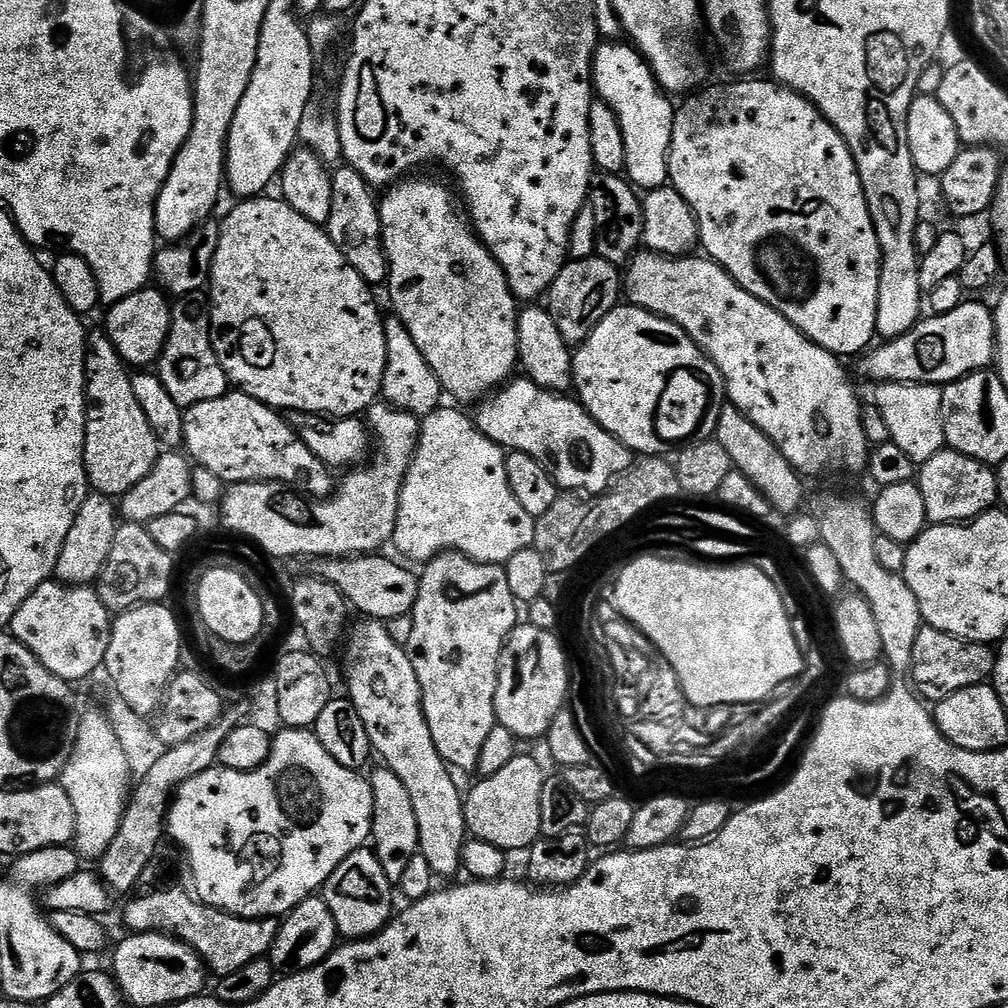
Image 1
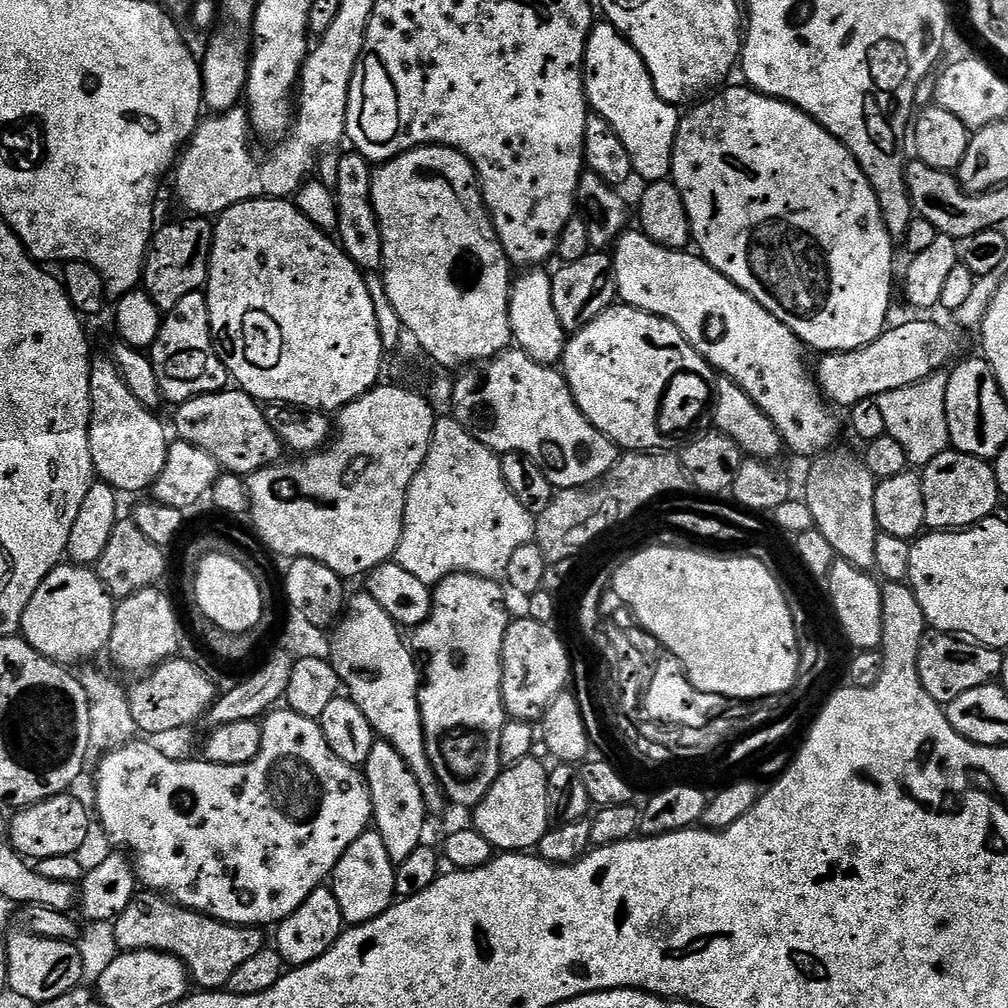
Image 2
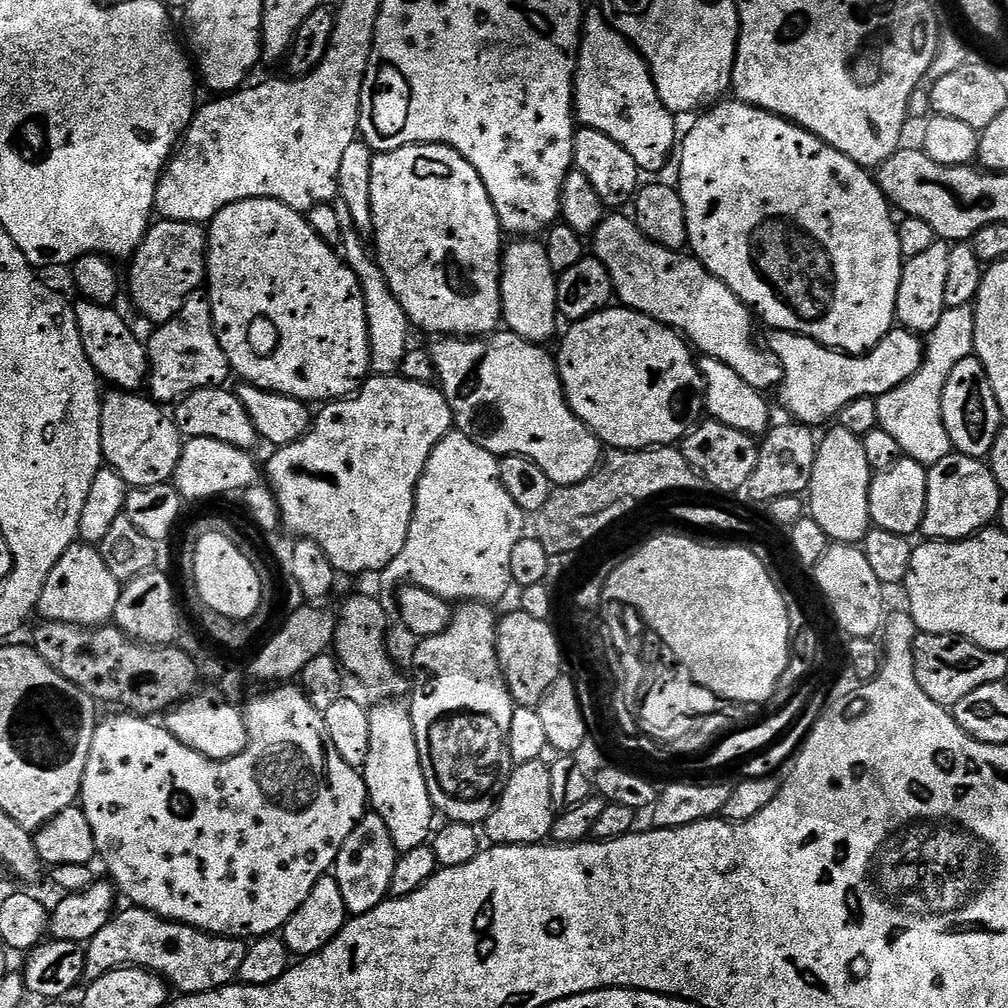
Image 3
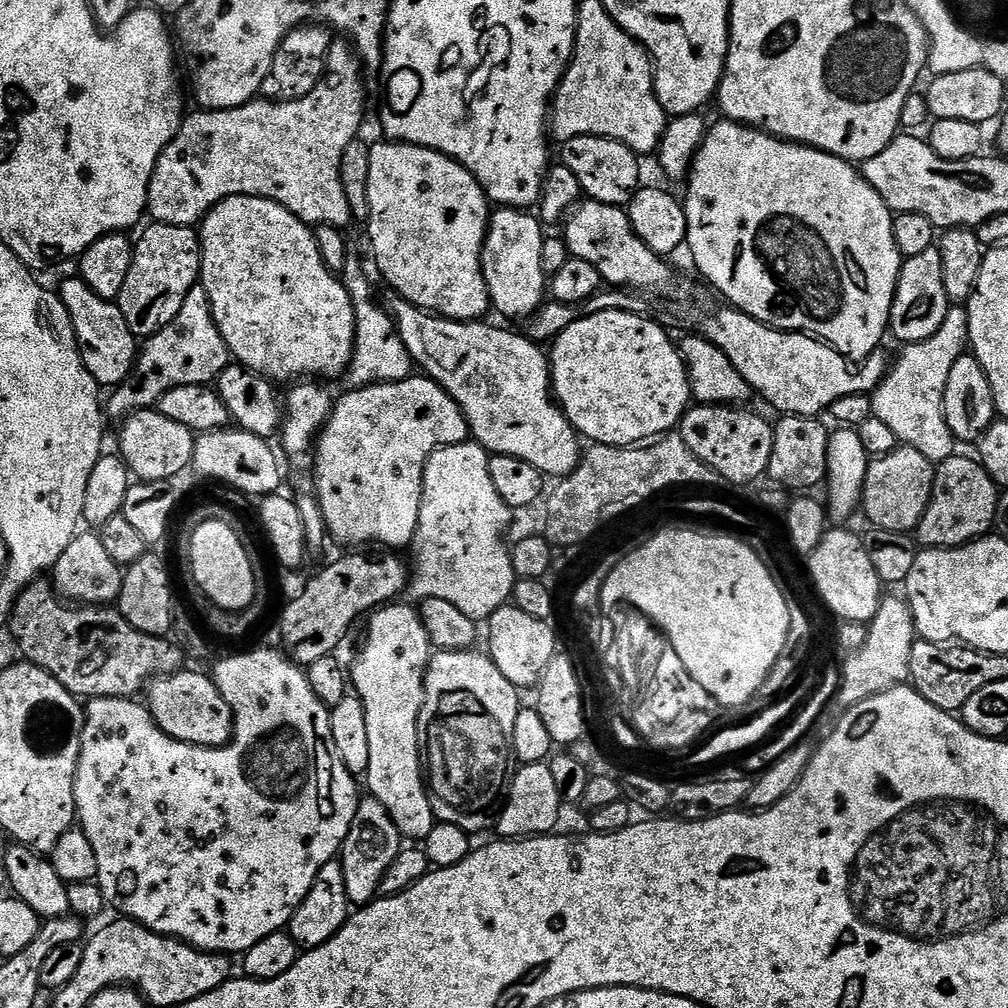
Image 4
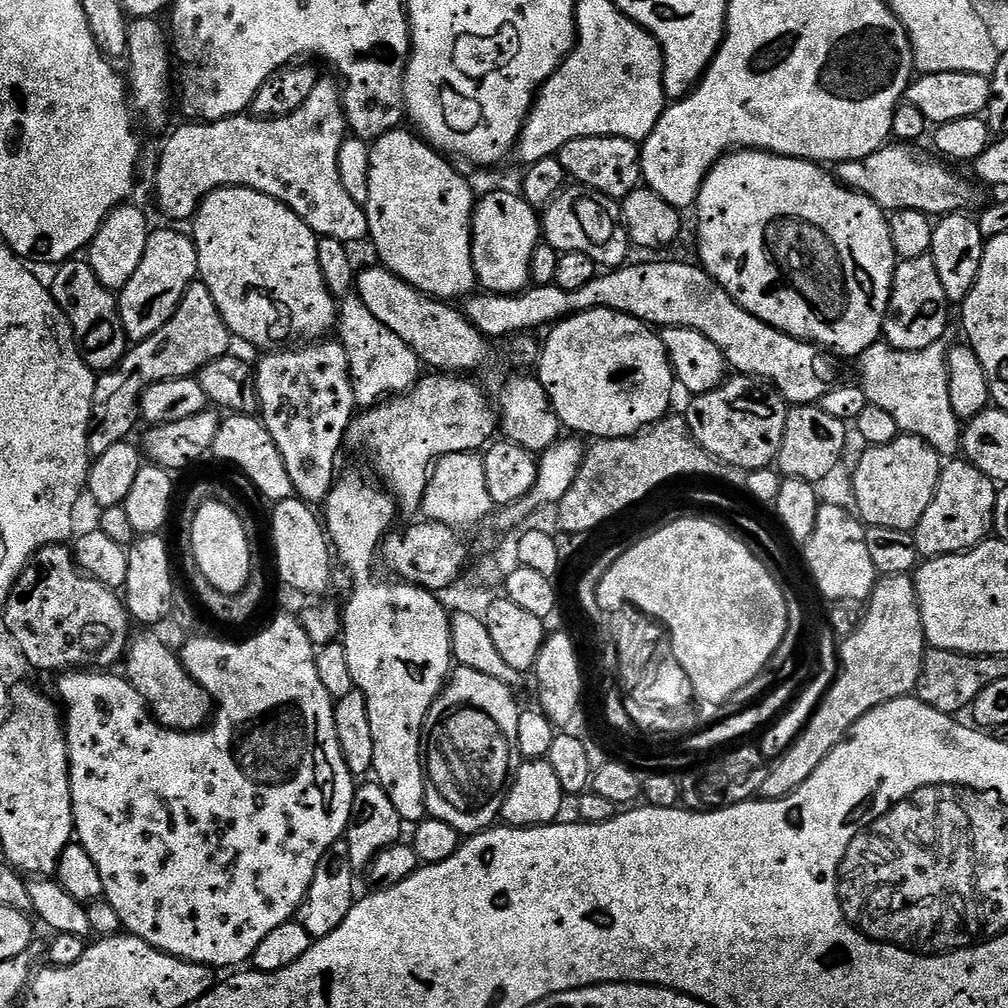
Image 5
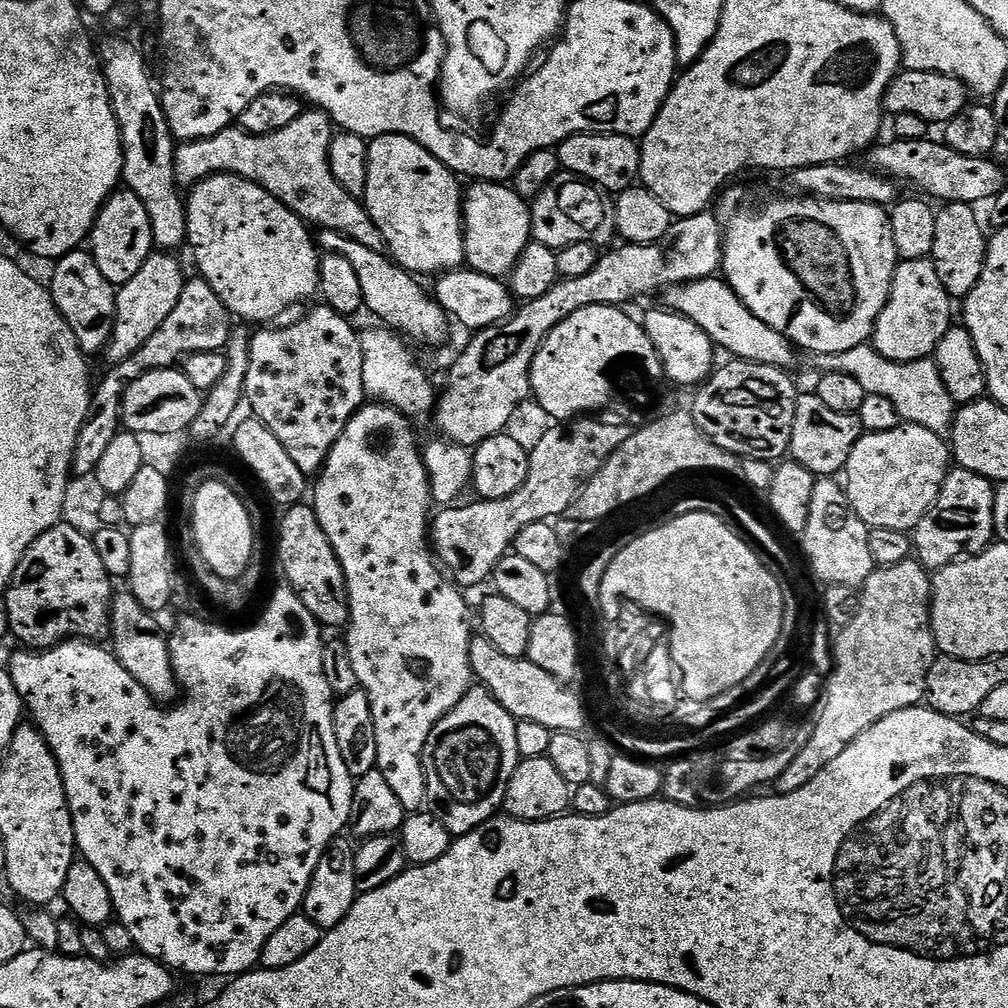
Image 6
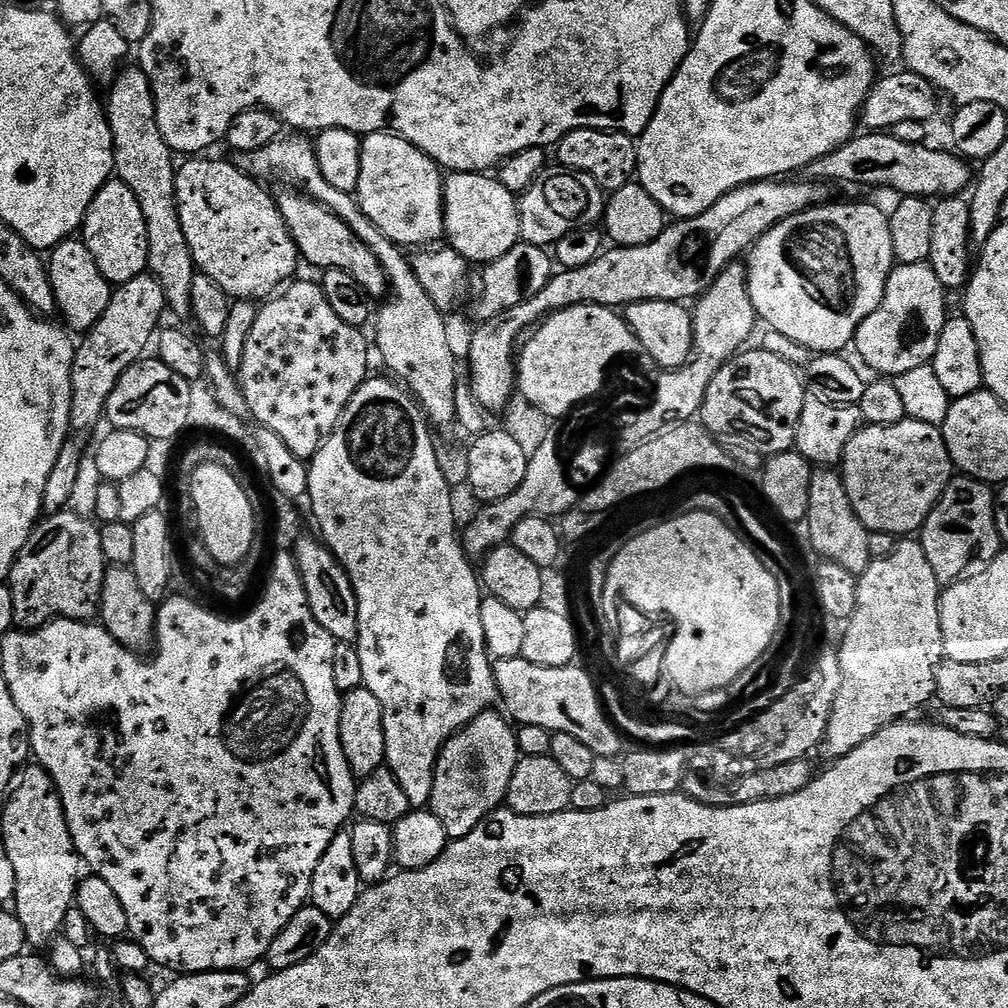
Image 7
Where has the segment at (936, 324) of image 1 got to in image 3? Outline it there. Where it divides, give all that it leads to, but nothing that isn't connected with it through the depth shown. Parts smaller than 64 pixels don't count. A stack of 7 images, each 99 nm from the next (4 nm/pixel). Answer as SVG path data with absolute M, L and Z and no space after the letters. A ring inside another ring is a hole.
M899 326L893 327L886 338L878 342L878 346L862 356L850 356L846 352L827 348L825 344L800 336L797 332L772 330L767 334L767 351L780 364L782 375L778 388L784 391L784 408L792 415L789 417L793 421L809 426L835 421L842 409L858 398L879 398L902 386L902 382L909 380L924 361L925 341L917 333Z

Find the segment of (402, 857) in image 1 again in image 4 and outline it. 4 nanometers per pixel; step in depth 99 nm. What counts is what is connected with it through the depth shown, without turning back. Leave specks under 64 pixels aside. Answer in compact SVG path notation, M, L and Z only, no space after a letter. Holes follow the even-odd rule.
M393 602L385 604L367 617L368 629L364 632L364 645L356 656L352 668L350 664L350 684L355 695L360 697L366 710L366 735L370 737L370 766L366 773L371 799L386 806L386 814L398 826L401 837L412 842L422 842L438 822L432 813L432 799L428 797L426 777L422 771L422 753L418 718L424 704L424 676L428 663L432 661L434 649L428 637L426 626L420 620L420 613L411 603Z

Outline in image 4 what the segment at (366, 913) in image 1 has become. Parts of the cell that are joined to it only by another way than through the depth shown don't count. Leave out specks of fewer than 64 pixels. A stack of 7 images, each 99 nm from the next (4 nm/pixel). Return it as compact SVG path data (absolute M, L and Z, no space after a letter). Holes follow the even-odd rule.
M371 798L361 799L356 808L354 822L350 826L350 834L346 834L344 847L340 849L339 862L342 874L346 874L346 894L349 905L363 906L377 899L380 883L390 868L390 862L398 858L402 847L402 837L398 826L386 814L386 806Z

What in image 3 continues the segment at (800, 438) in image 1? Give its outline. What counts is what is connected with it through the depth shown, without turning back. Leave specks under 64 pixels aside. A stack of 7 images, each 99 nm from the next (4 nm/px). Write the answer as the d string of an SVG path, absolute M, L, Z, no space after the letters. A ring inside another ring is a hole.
M624 214L605 215L598 230L590 237L591 251L592 248L596 251L593 252L595 259L600 260L610 274L615 299L625 308L632 308L635 312L654 318L659 324L676 329L697 353L726 362L726 366L730 366L730 370L735 370L741 378L746 378L750 386L761 390L775 389L782 375L780 364L771 352L756 345L752 337L754 316L748 305L743 304L718 277L705 270L695 256L654 243L646 238L646 234L642 234L631 215L620 215Z

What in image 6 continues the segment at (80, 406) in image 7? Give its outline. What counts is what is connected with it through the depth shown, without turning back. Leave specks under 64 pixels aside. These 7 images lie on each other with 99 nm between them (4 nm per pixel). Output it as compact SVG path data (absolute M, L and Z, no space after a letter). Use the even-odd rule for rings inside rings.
M163 250L153 251L152 255L142 262L142 270L130 278L130 282L119 285L116 293L116 321L112 337L106 349L106 356L112 364L120 364L126 358L130 358L170 318L170 310L178 306L178 298L182 298L182 290L186 273L182 265L176 261L175 255L169 254Z

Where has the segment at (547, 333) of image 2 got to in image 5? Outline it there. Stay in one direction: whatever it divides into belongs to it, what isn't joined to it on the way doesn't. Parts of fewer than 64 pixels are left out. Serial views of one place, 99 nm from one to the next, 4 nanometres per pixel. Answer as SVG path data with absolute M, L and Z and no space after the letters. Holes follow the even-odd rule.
M492 192L489 196L479 197L478 203L475 205L472 214L472 261L474 262L474 270L476 271L476 278L479 287L483 289L485 293L494 296L514 296L517 292L524 291L525 288L532 284L532 259L534 258L534 252L536 247L542 243L542 220L536 211L531 208L525 202L523 195L517 194L516 196L512 192Z

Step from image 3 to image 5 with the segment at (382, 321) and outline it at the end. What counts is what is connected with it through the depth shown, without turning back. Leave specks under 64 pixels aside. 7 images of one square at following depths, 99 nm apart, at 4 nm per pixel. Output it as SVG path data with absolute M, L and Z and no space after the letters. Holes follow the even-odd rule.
M353 292L341 299L338 336L350 360L352 389L359 407L369 408L382 399L408 391L422 374L422 365L417 355L398 334L370 313L359 293Z

